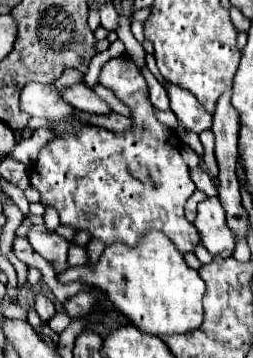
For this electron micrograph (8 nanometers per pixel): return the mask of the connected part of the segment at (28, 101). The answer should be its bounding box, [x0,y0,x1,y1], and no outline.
[21,56,199,254]

